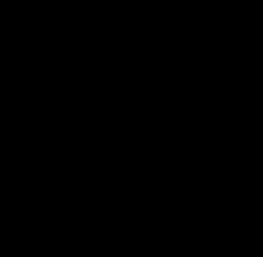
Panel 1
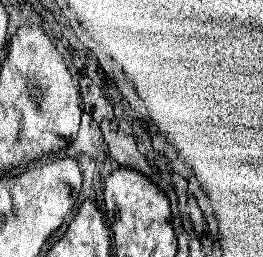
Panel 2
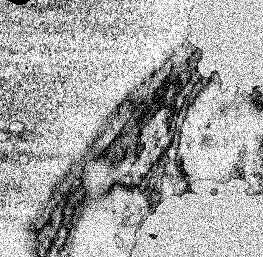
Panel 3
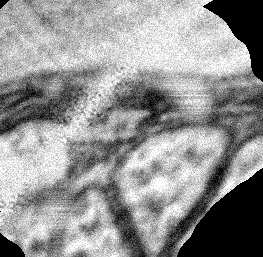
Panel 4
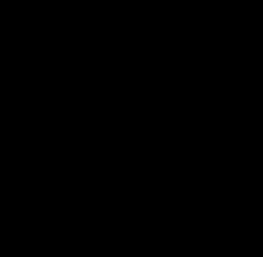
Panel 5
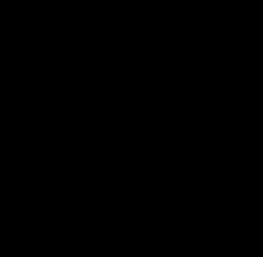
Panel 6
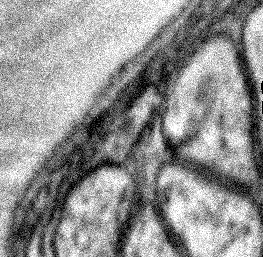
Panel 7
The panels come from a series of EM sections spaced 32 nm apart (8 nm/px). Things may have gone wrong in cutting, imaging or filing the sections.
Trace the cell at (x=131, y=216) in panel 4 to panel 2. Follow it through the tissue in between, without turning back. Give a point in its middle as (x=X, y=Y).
(x=35, y=103)

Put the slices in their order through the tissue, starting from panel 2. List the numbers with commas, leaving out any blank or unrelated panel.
2, 7, 3, 4

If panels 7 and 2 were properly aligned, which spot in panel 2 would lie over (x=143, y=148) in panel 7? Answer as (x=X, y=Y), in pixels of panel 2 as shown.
(x=96, y=148)

